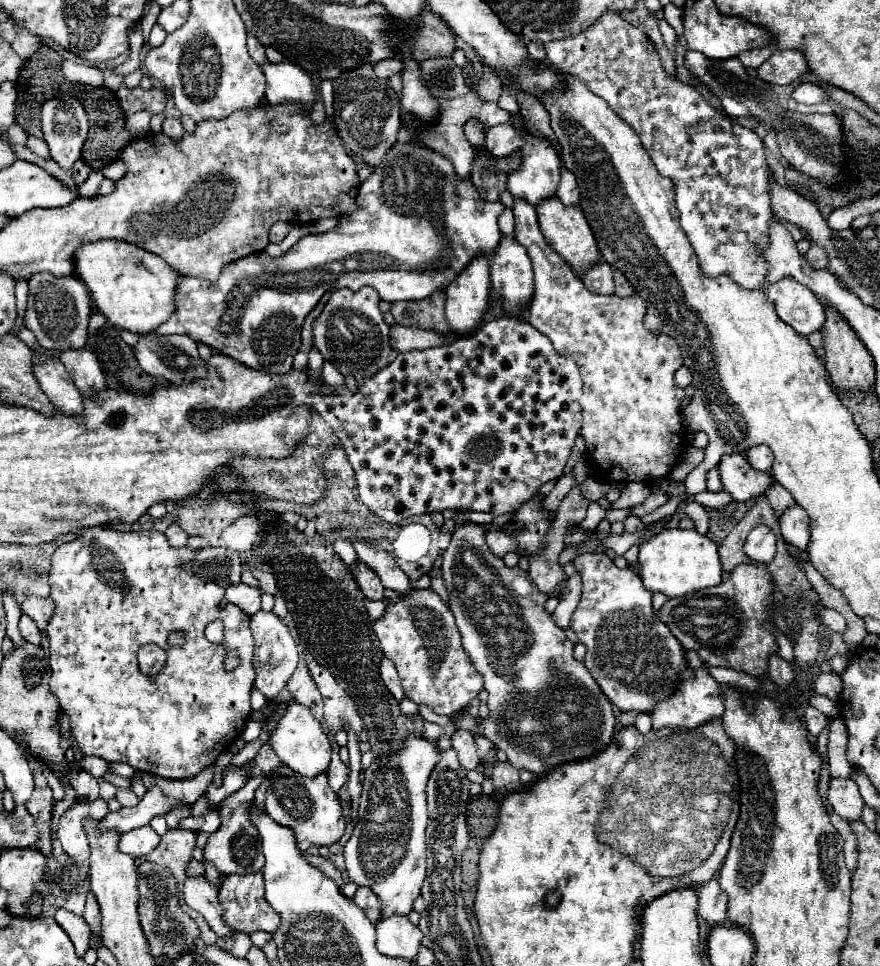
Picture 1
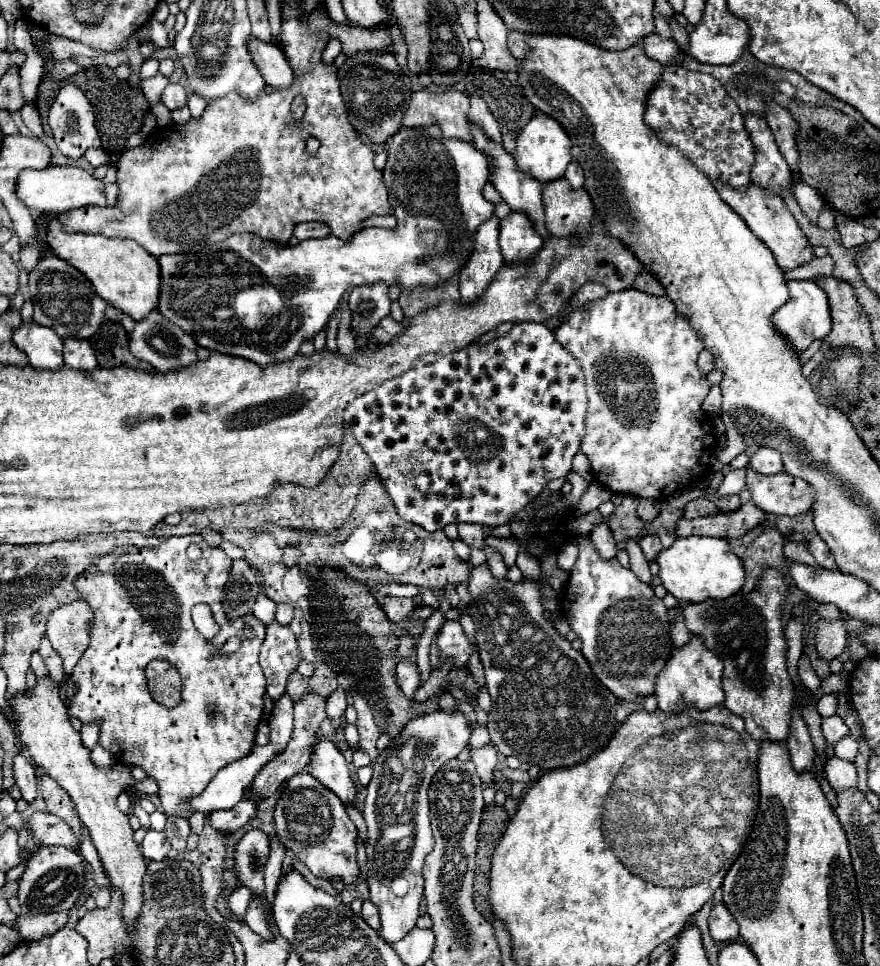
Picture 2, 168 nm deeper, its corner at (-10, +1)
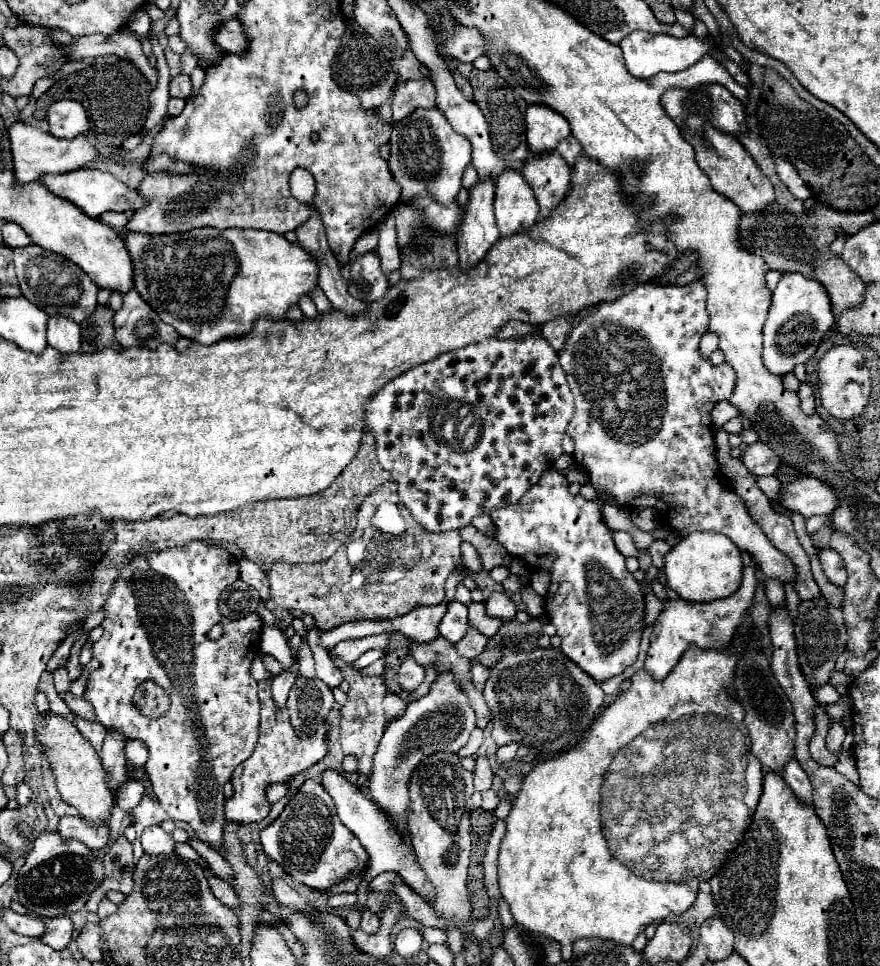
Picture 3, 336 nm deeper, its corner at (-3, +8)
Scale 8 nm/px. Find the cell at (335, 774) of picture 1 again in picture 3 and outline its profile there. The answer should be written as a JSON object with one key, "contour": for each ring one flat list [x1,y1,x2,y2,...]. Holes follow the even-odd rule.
{"contour":[[371,649,361,655,359,659,354,661,353,665,357,668,365,668,375,662,378,659,381,659,385,654,385,651,382,649]]}

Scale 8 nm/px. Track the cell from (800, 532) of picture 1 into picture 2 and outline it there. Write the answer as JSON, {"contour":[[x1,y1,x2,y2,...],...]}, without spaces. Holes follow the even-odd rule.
{"contour":[[816,533,808,539,808,551,814,555,814,559,818,561,820,567,824,567,824,569,838,569,836,563,834,563,832,553,828,549,828,545]]}

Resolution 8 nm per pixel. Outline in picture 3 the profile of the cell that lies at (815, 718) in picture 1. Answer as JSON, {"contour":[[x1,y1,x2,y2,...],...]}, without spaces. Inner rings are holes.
{"contour":[[833,722,833,724,831,724,831,730,829,730,829,734,827,734,827,748,829,748,829,752,837,754,837,752,841,750,843,738,845,738,845,730,843,730,841,722]]}

